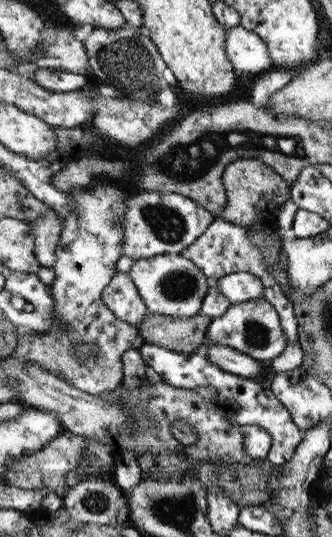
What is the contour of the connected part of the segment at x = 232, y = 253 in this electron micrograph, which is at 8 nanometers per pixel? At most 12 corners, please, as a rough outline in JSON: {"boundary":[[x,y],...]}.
{"boundary":[[216,217],[180,254],[210,281],[250,272],[281,315],[289,342],[299,326],[250,225]]}

